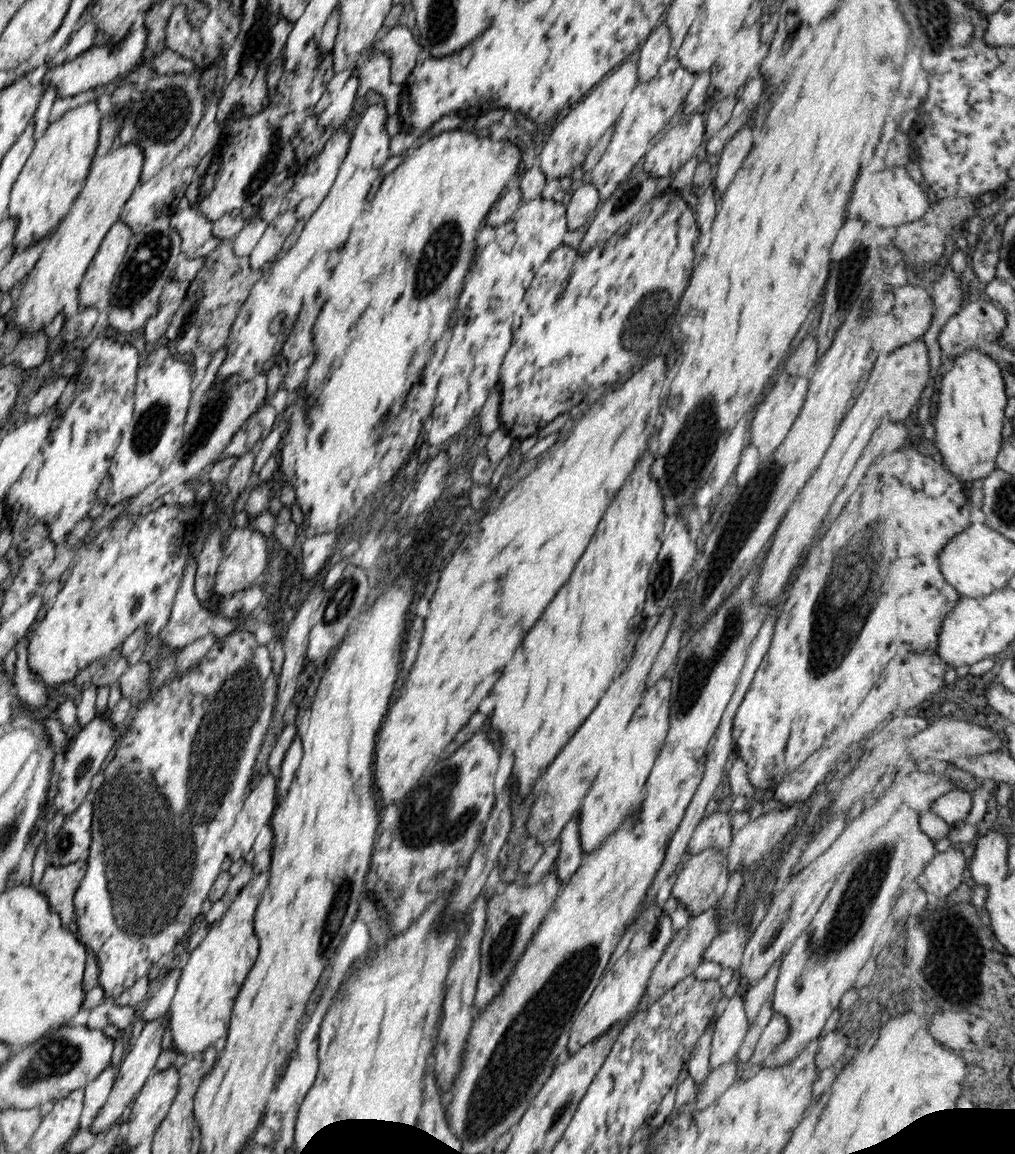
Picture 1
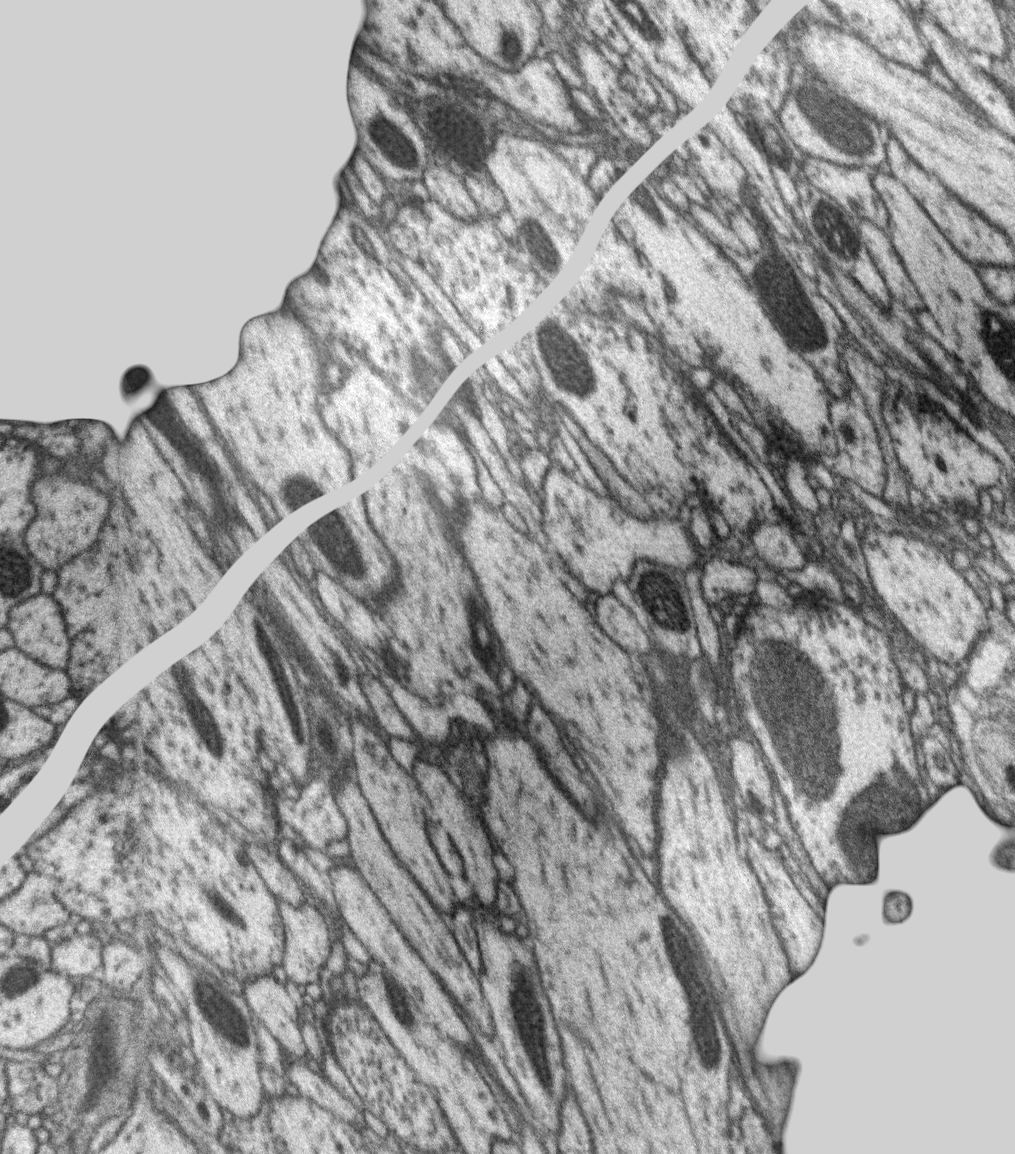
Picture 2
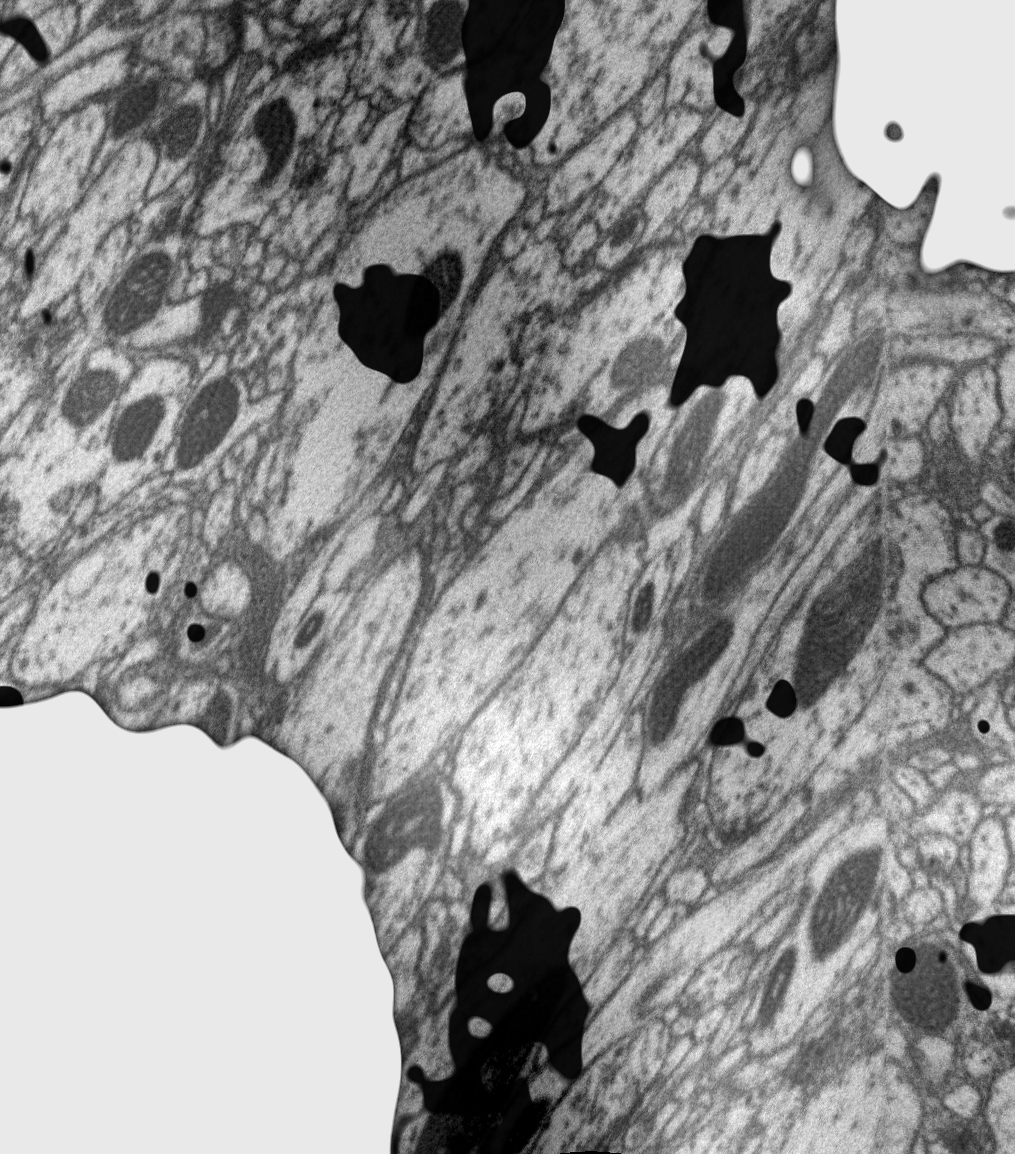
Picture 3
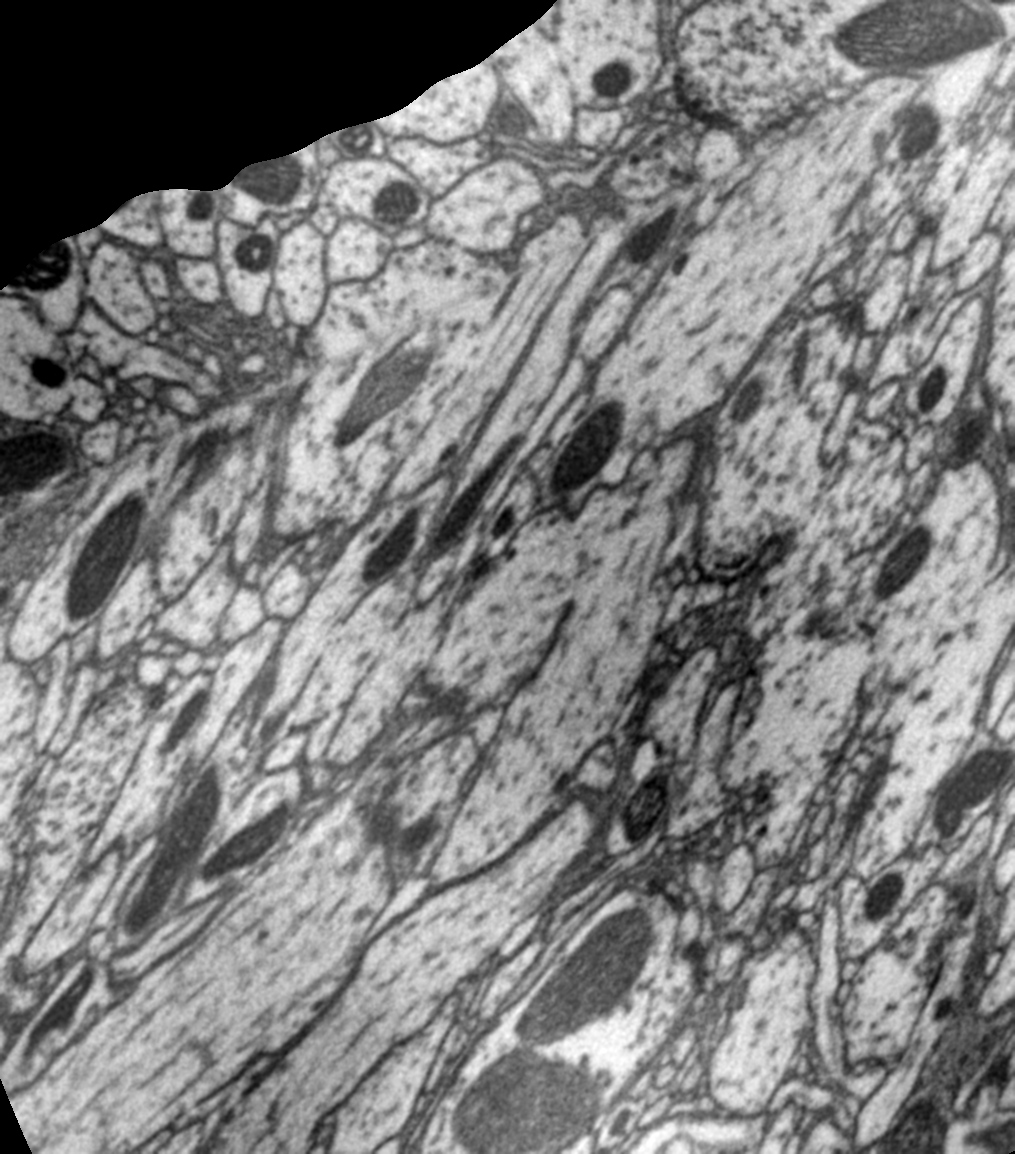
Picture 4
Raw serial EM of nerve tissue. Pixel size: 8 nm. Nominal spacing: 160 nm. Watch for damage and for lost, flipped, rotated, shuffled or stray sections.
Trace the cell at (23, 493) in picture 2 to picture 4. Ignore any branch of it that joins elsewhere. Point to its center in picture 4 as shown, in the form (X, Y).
(436, 169)

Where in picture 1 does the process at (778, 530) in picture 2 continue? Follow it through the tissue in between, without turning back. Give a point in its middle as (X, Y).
(245, 557)

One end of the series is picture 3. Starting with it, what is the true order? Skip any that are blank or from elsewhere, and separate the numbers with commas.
3, 1, 4, 2

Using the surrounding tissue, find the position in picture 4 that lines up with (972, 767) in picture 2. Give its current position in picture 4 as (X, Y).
(631, 1142)

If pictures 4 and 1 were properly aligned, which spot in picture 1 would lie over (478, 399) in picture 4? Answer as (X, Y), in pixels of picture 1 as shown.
(794, 540)

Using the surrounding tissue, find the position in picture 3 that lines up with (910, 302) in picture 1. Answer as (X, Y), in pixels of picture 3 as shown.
(917, 344)

